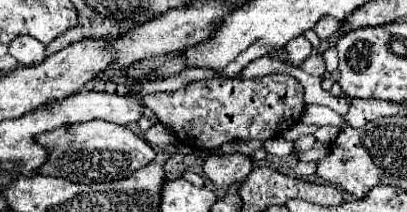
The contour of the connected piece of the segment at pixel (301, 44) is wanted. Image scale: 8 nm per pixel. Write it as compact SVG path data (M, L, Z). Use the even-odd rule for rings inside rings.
M299 35L299 37L291 39L291 41L285 45L285 49L287 49L287 61L297 67L305 57L309 57L309 53L311 53L311 43L309 43L303 35Z

